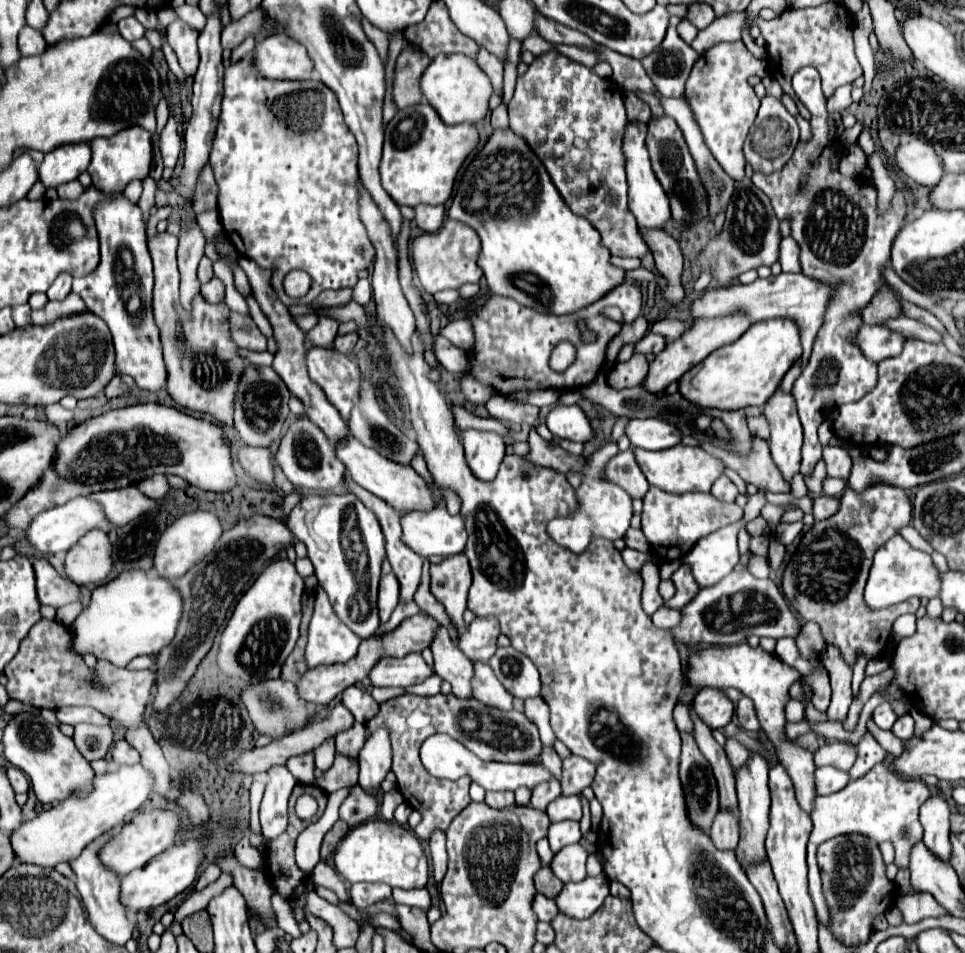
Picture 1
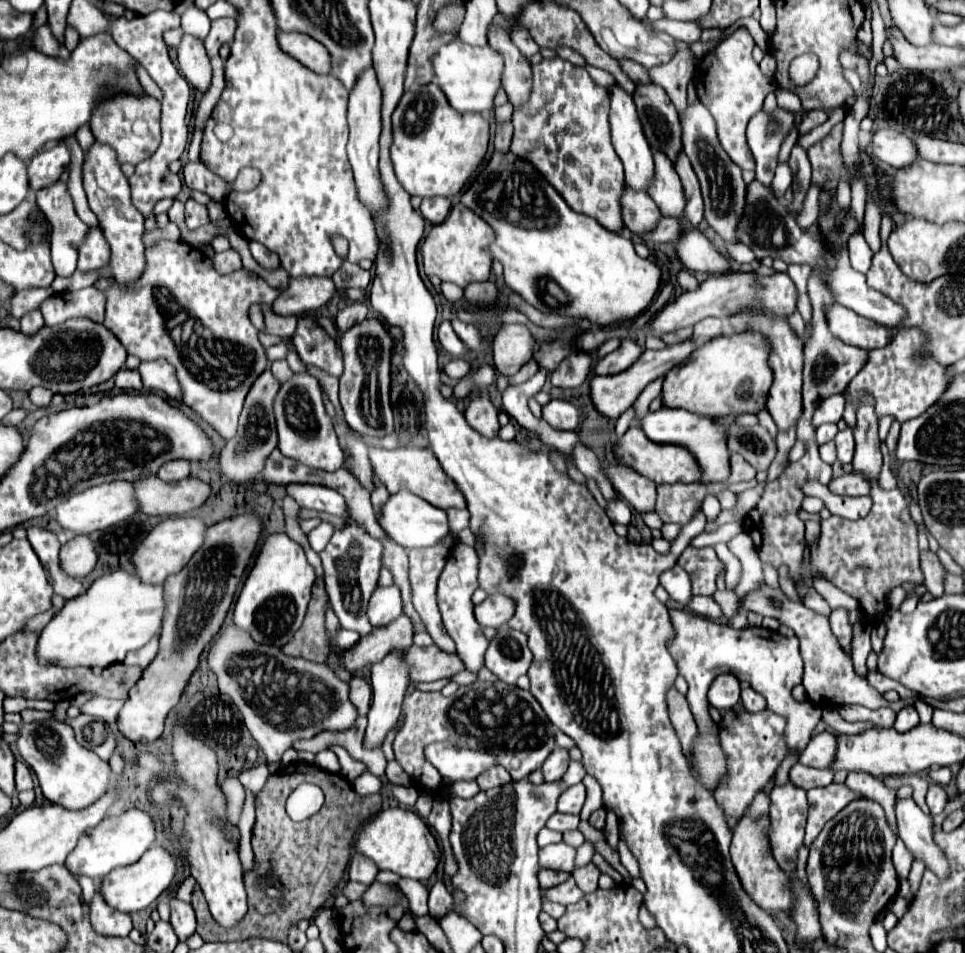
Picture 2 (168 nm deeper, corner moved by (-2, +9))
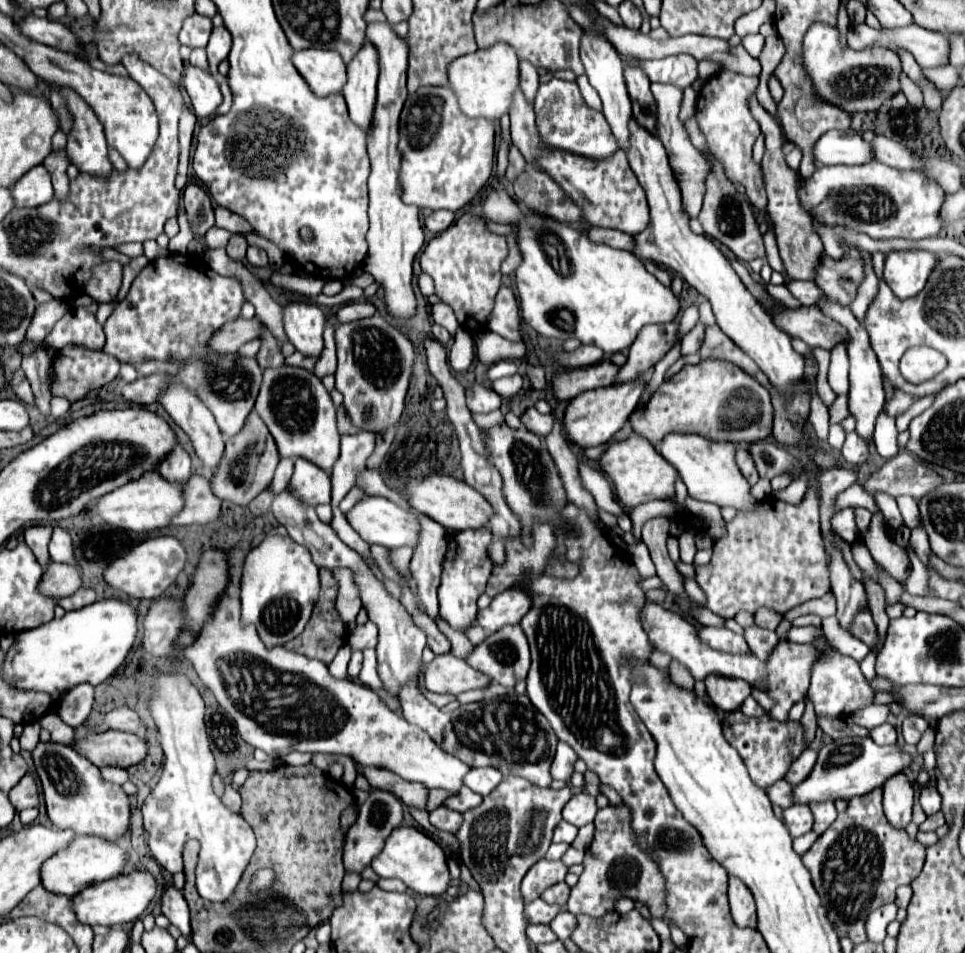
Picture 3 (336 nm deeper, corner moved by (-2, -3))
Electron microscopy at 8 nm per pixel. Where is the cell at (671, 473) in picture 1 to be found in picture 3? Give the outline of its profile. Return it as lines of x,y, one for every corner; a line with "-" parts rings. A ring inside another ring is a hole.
632,434
624,440
612,440
606,448
606,452
598,460
600,472
606,474
606,478
614,484
614,492
618,496
618,502
626,508
636,508
642,502
650,500
666,500
674,498
674,480
678,478
678,472
674,466
664,460
656,448
642,436

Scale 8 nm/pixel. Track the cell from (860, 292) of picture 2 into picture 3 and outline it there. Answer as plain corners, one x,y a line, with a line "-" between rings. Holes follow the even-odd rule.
790,280
786,282
786,288
790,290
790,294
794,298
798,298
804,306
812,306
814,302
818,302
824,292
814,284
814,282
802,282
802,280

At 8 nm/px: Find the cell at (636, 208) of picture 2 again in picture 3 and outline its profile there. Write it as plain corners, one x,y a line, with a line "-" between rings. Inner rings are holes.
520,90
514,94
514,104
510,108
510,122
512,122
512,142
514,146
518,146
526,162
546,172
572,198
572,202
576,202
576,206
582,210
582,218
588,224
600,228
614,228
626,234
638,234
648,226
650,212
646,194
638,184
638,178
634,178
634,172
630,170
624,150
616,150
614,156
602,162
594,162
592,158
582,158
580,154
570,154
566,150
546,146
538,134
534,122
534,110

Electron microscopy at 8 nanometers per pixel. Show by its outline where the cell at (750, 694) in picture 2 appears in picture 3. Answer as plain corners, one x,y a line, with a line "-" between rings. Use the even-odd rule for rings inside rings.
710,674
710,678
704,680
706,694
710,702
724,712
736,710
740,704
740,710
746,716
762,716
764,708
750,696
752,688
748,682
742,682
738,678
722,678
718,674

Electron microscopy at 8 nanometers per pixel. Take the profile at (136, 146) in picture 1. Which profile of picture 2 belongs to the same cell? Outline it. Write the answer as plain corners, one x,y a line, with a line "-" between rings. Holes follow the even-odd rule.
118,96
110,102
104,102
94,110
94,118
90,120
90,130
96,142
110,146
120,164
138,164
150,158
158,144
160,144
160,102
146,96
146,98
132,98
132,96

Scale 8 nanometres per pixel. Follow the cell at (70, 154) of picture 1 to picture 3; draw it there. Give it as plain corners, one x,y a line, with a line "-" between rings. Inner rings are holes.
40,164
34,166
30,172
26,172
12,188
10,194
14,198
16,208
26,208
26,206
40,206
52,200
54,188
50,182
48,170

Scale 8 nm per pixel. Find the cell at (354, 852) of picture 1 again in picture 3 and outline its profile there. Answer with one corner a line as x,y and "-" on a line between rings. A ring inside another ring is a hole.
398,826
388,838
384,850
370,864
380,878
398,878
420,896
442,896
450,886
446,852
430,836
412,826

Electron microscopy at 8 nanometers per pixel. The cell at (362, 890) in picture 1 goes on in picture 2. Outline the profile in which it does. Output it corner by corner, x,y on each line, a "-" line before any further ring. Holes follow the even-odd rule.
354,854
352,856
352,862
350,862
348,874
350,874
350,880
352,882
360,882
360,884
370,886
376,880
376,876
378,876
378,868
368,858

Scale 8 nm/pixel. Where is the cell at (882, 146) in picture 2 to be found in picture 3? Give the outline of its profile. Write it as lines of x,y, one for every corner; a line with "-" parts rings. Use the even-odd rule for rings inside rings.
830,130
814,144
814,160
818,164
866,164
872,160
872,150
856,130

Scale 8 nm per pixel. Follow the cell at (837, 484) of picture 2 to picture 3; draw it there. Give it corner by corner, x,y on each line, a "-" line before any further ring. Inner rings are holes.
902,450
894,458
886,460
882,468
864,482
864,490
870,494
880,490
890,496
908,494
914,500
920,500
942,482
942,476
936,474
926,462

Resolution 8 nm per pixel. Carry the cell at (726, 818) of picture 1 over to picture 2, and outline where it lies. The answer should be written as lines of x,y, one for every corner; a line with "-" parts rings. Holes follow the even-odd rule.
730,710
724,714
720,722
720,744
726,756
728,772
724,774
720,786
714,790
714,798
728,818
738,820
744,814
756,792
766,786
766,782
774,776
776,768
784,760
786,756
786,744
782,740
784,724
786,724
784,718
770,710
762,710
758,714

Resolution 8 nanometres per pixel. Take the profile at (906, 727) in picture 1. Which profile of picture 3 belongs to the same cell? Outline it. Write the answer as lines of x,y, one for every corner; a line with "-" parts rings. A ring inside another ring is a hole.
908,716
902,724
902,736
906,740
906,744
918,744
920,736
924,734
924,730
928,728
928,724
918,718
918,716

